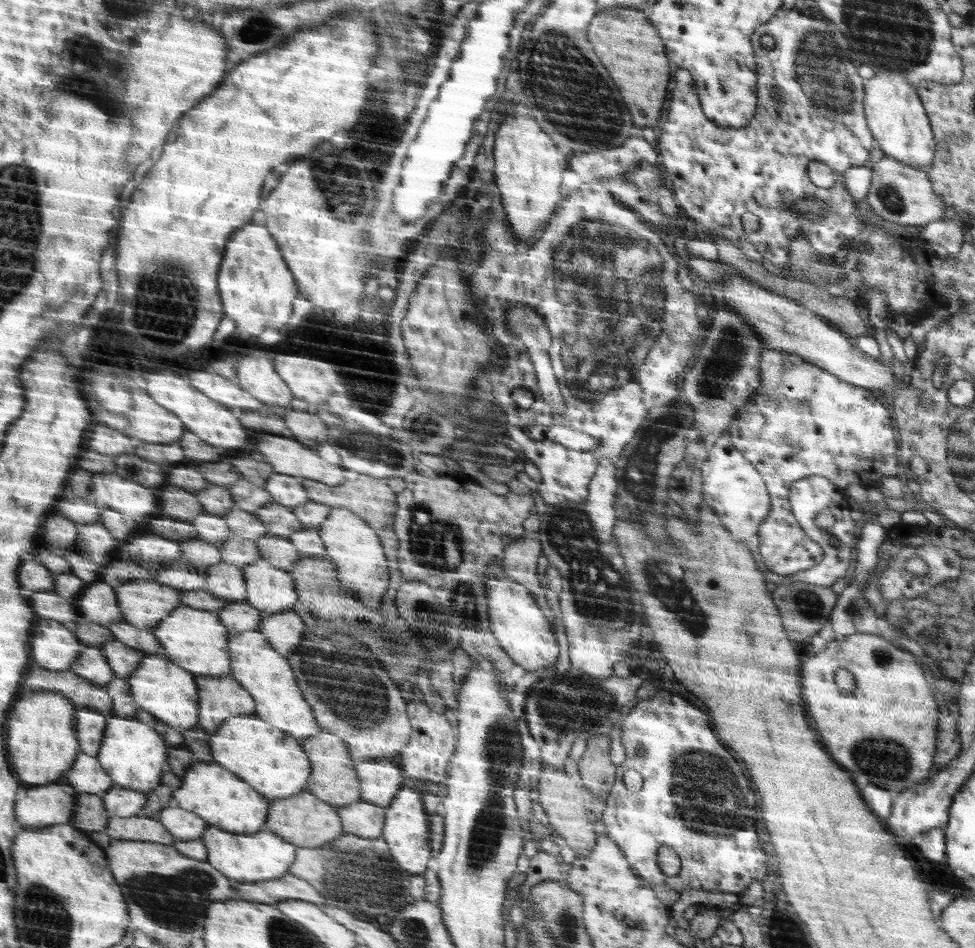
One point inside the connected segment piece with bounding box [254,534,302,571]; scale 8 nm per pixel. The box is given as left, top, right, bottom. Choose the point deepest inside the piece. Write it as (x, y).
(279, 551)

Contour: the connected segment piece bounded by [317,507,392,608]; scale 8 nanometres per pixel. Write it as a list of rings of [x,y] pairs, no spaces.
[[[330,507],[330,516],[317,528],[326,546],[324,557],[336,565],[344,588],[358,592],[359,600],[372,608],[384,604],[384,596],[388,596],[388,588],[392,588],[392,568],[388,556],[384,555],[384,542],[371,525],[347,508]]]

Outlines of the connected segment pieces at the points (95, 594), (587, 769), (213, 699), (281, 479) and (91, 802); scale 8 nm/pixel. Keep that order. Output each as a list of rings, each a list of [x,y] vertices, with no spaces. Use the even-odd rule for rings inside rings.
[[[104,580],[90,583],[89,588],[76,602],[89,623],[110,626],[125,621],[118,590]]]
[[[588,736],[588,745],[582,755],[582,760],[578,760],[578,771],[580,774],[580,784],[584,788],[592,791],[597,797],[608,798],[612,787],[615,786],[614,780],[617,778],[618,768],[610,762],[610,736]],[[616,772],[616,776],[614,776]]]
[[[199,675],[200,728],[216,735],[227,720],[240,715],[254,715],[254,697],[233,675]]]
[[[272,473],[268,476],[264,489],[272,495],[274,502],[287,506],[300,506],[304,502],[310,501],[306,488],[302,486],[304,478],[290,475]]]
[[[80,793],[72,824],[85,832],[106,831],[112,816],[108,813],[104,795]]]

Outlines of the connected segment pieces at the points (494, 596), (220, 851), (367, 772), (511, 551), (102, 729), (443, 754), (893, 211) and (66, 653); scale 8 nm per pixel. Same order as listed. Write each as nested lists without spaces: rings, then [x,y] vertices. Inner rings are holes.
[[[494,578],[488,582],[488,606],[492,608],[492,632],[496,632],[496,638],[500,640],[500,644],[504,644],[504,652],[508,652],[508,656],[516,665],[522,666],[528,672],[536,672],[540,668],[548,668],[554,666],[560,654],[556,636],[550,630],[550,624],[546,620],[546,616],[542,614],[542,610],[536,606],[536,602],[530,598],[530,592],[526,596],[526,588],[512,582],[510,578]]]
[[[212,824],[203,839],[208,848],[208,861],[218,871],[239,882],[252,883],[282,878],[290,872],[291,864],[298,858],[299,846],[266,829],[254,833],[237,833]]]
[[[392,760],[355,763],[362,801],[387,808],[405,786],[400,768]]]
[[[531,532],[529,537],[518,540],[508,546],[508,552],[504,552],[504,572],[512,576],[512,580],[520,580],[526,588],[532,588],[532,596],[544,604],[544,612],[548,612],[548,618],[552,618],[552,610],[546,604],[544,590],[538,584],[538,574],[536,574],[536,560],[541,552],[539,532]]]
[[[79,709],[79,732],[83,753],[99,756],[107,736],[109,719],[98,709]]]
[[[418,700],[408,702],[408,718],[414,732],[410,742],[400,752],[405,774],[412,778],[424,778],[425,781],[442,784],[447,776],[450,755],[457,742],[450,722],[444,718],[444,714],[432,712],[424,702],[418,702]]]
[[[884,156],[870,167],[871,184],[865,198],[875,214],[902,226],[914,225],[920,228],[942,218],[946,206],[932,191],[926,170],[920,171],[918,168],[903,165],[889,156]]]
[[[54,618],[40,620],[34,634],[34,663],[52,671],[71,670],[86,647],[72,625]]]

